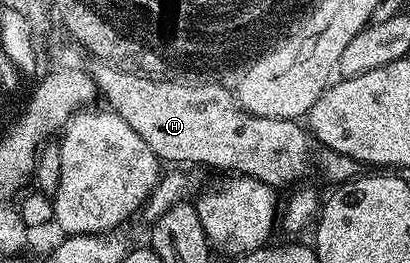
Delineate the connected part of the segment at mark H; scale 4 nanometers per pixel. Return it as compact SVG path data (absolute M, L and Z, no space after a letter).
M95 61L89 67L97 91L106 96L105 105L113 113L119 114L152 148L152 152L163 163L166 162L199 162L202 166L219 166L226 172L237 172L247 178L255 178L275 188L286 186L289 182L298 182L310 170L314 154L310 151L312 138L305 129L298 127L297 121L288 118L265 118L250 114L238 105L237 99L230 90L218 83L170 82L168 79L147 77L144 74L120 72L116 67L100 64Z

